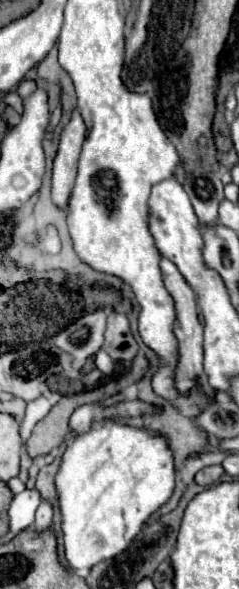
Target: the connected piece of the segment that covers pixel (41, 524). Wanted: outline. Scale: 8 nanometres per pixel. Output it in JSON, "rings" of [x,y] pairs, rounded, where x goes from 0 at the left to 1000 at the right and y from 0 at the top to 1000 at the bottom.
{"rings":[[[172,854],[163,864],[155,864],[155,874],[146,874],[146,888],[138,888],[138,902],[146,905],[172,905],[172,902],[197,902],[213,895],[213,878],[222,878],[222,864],[205,854]]]}

